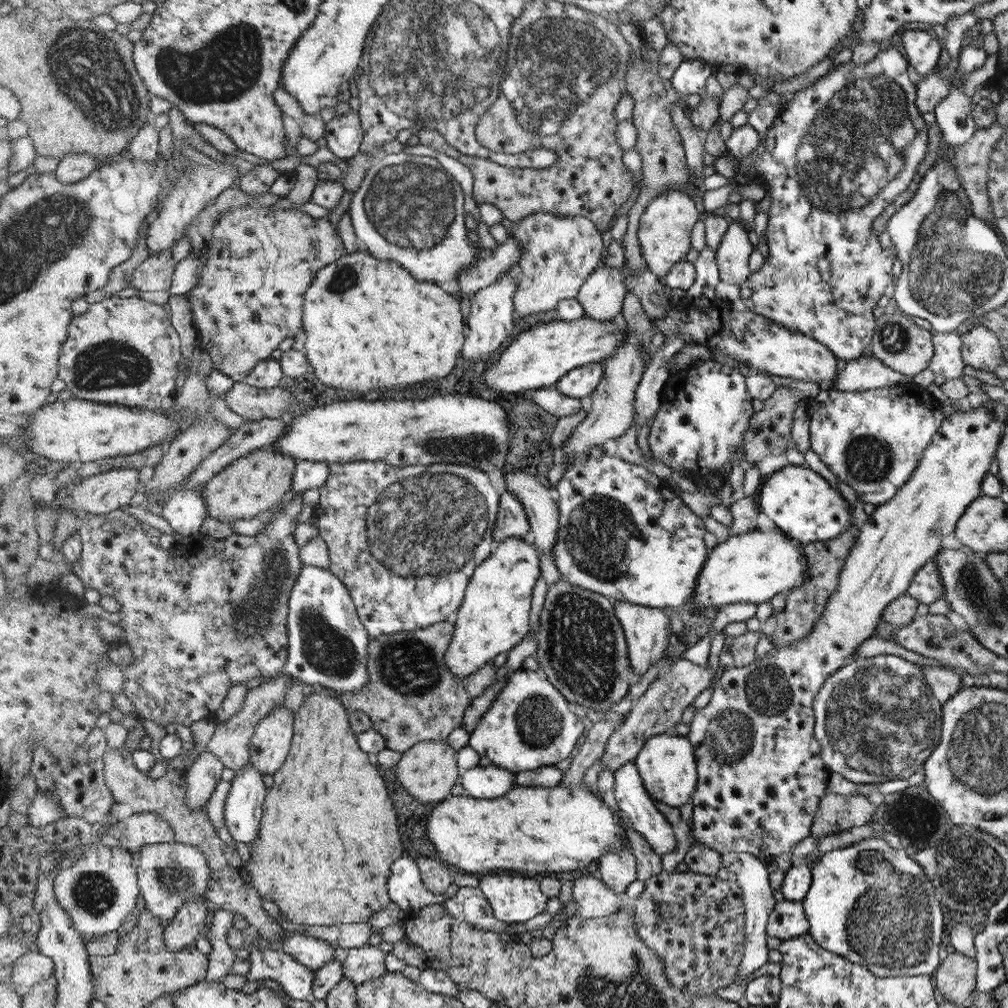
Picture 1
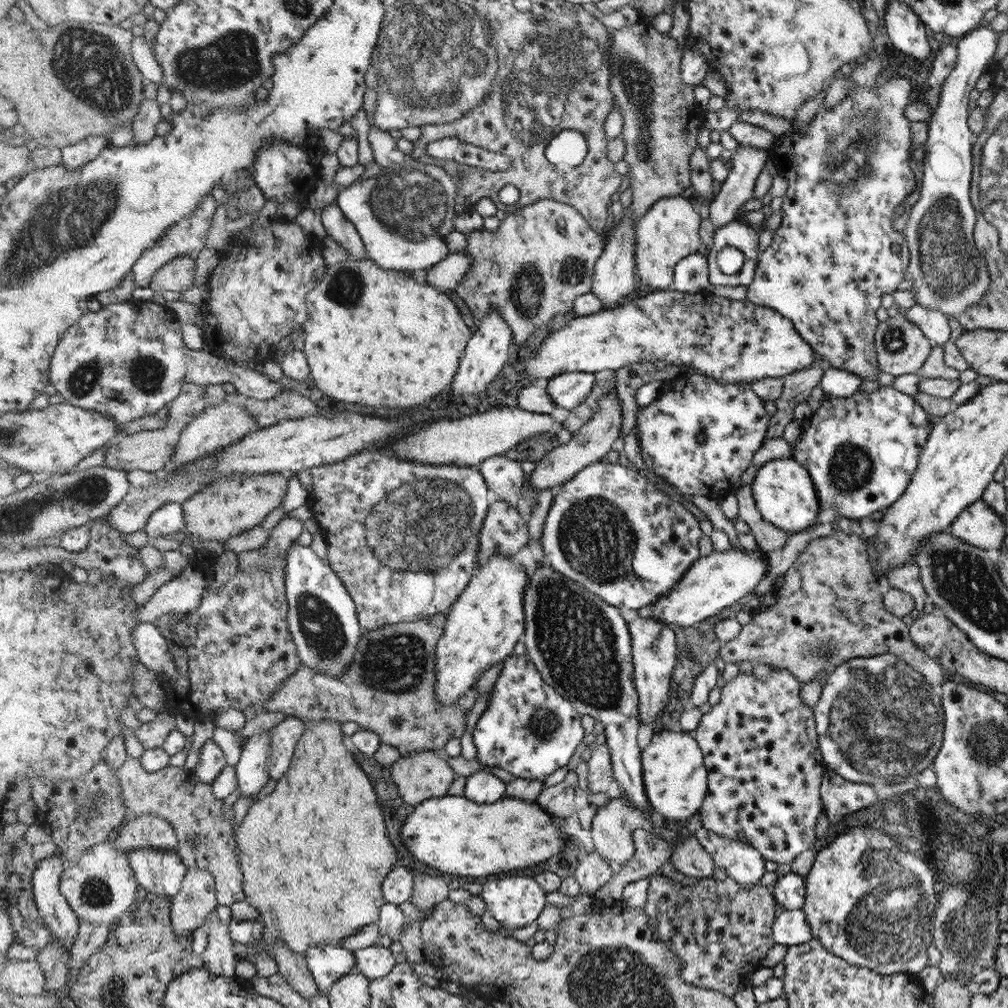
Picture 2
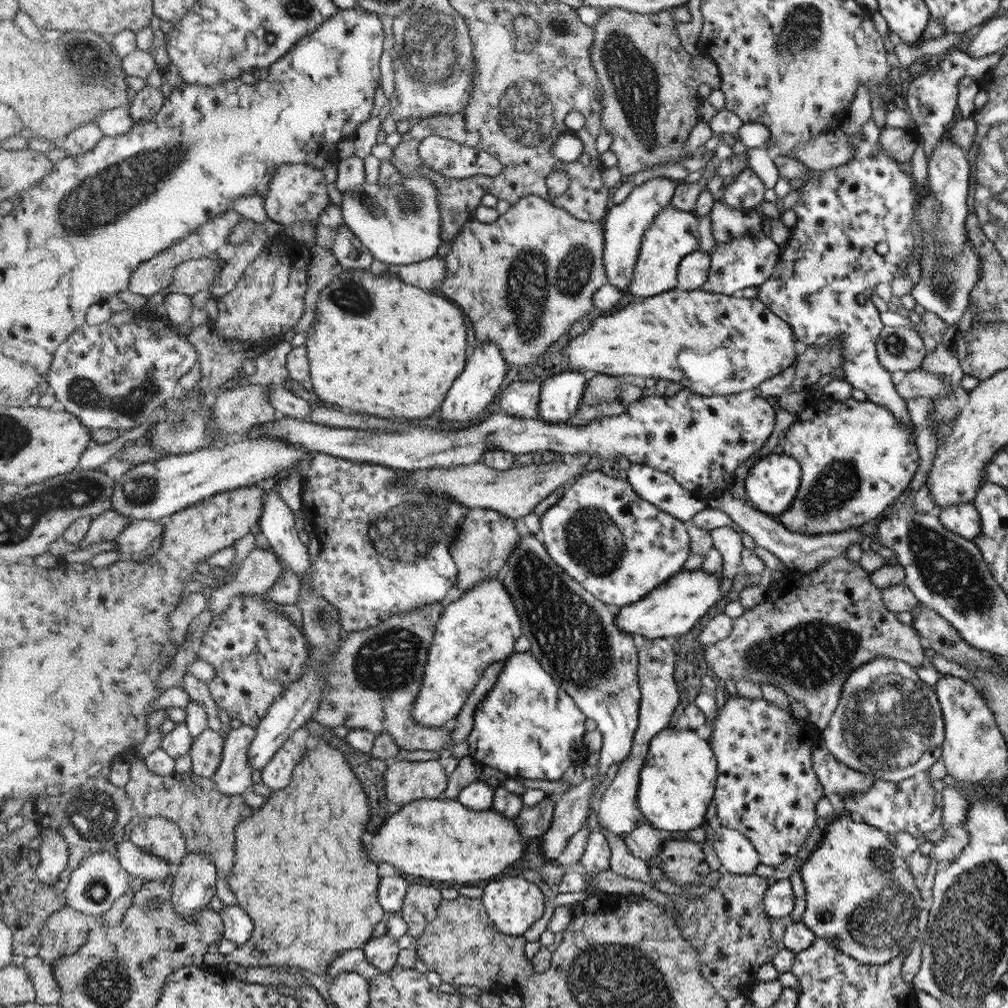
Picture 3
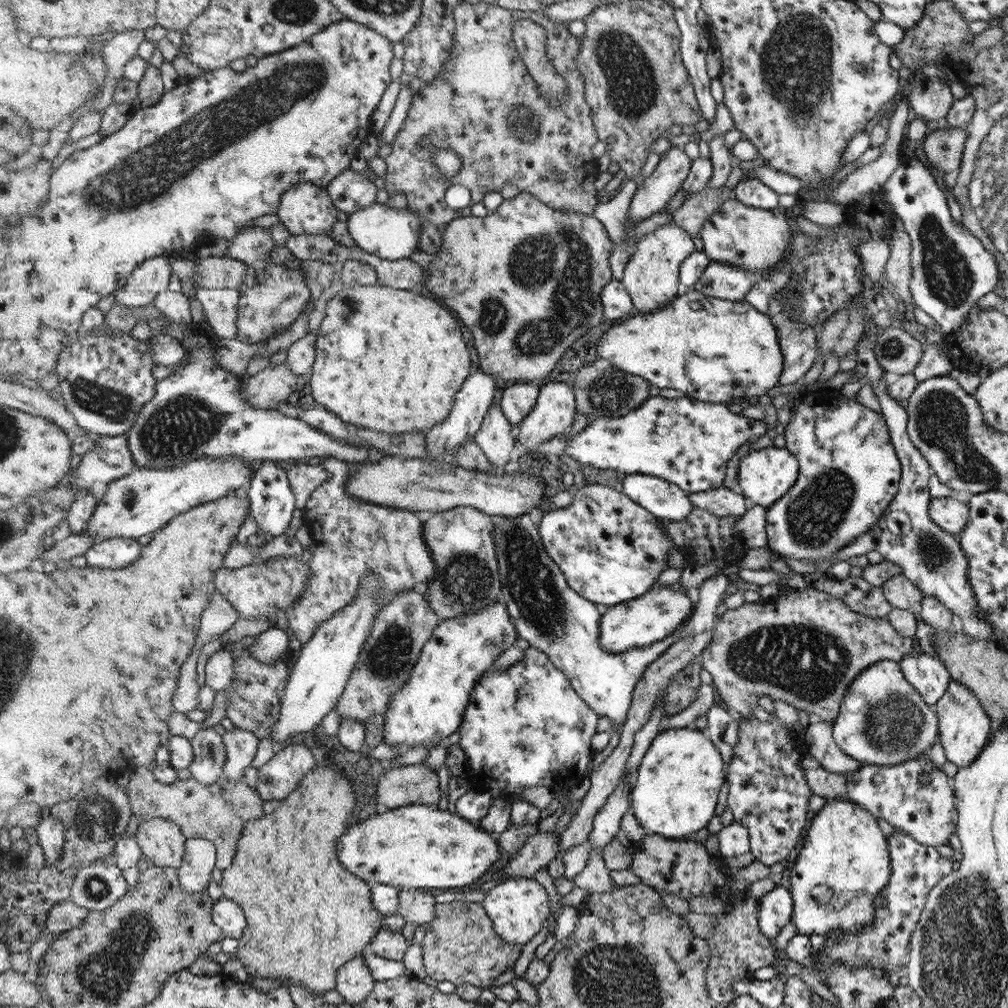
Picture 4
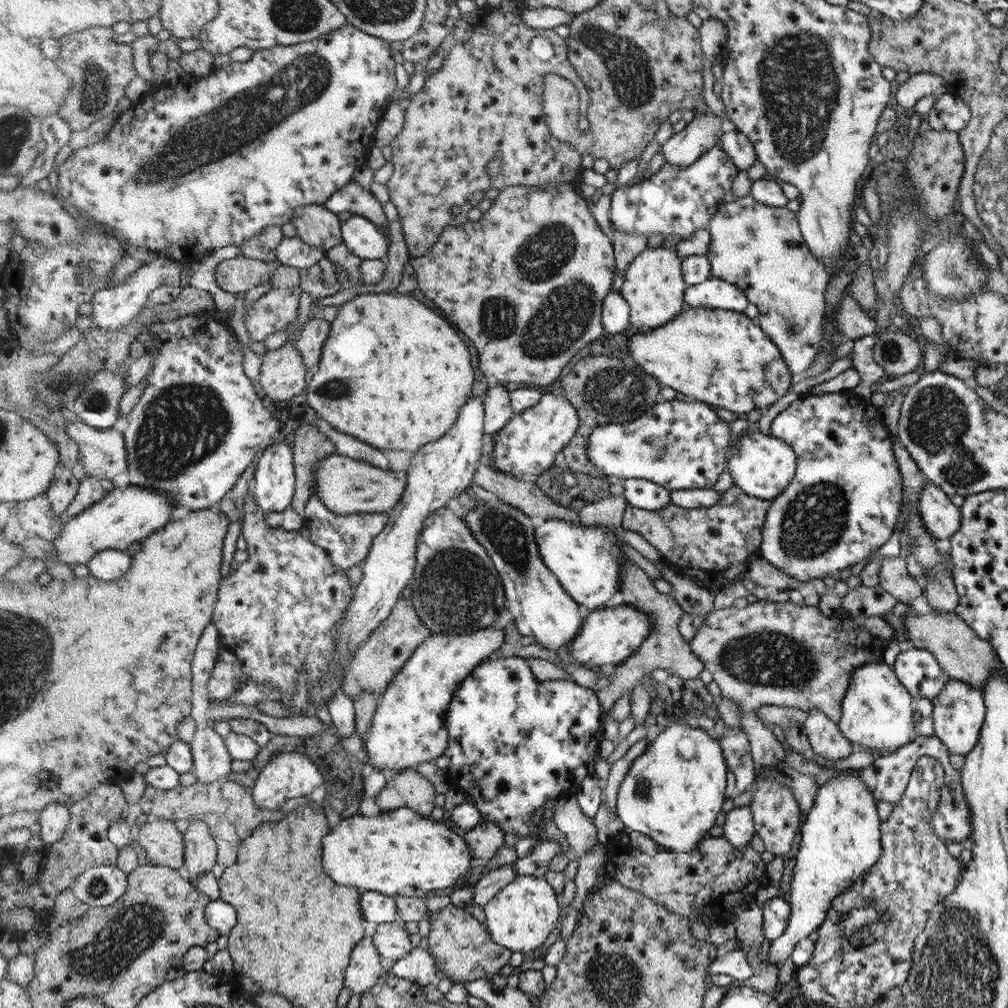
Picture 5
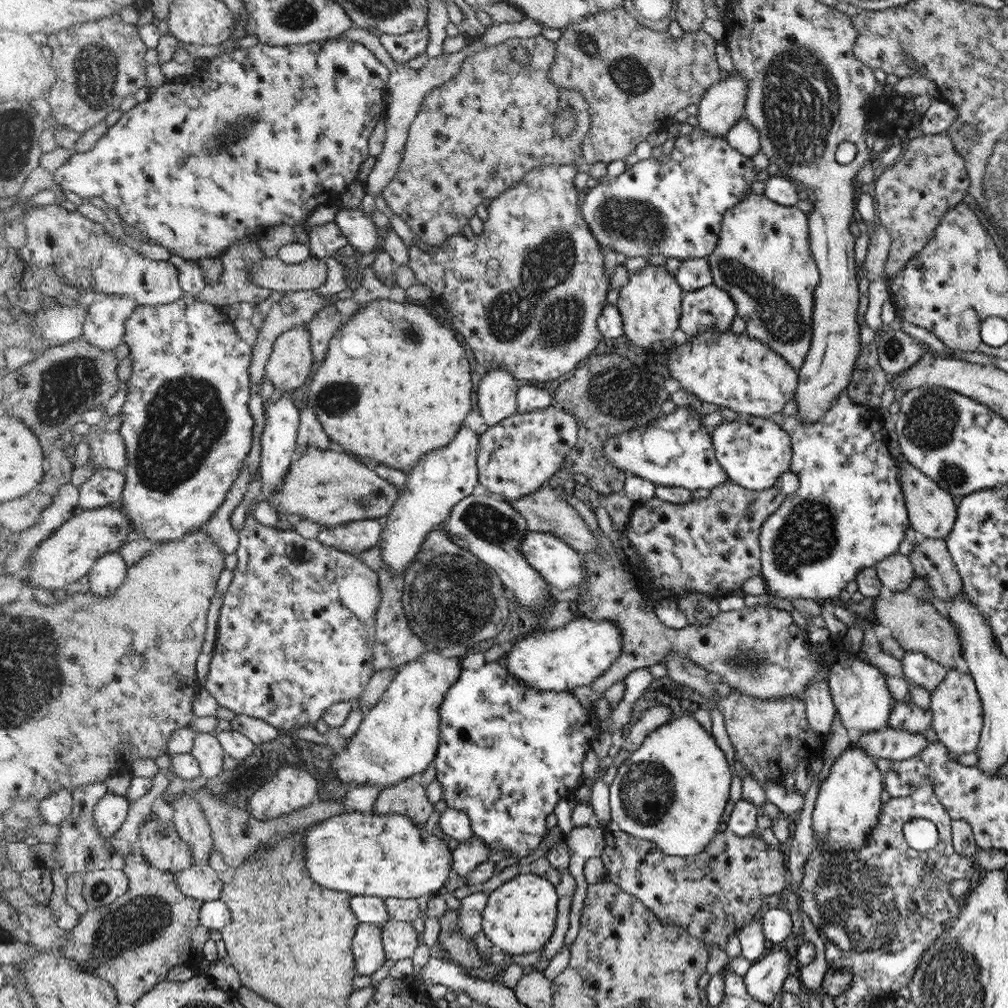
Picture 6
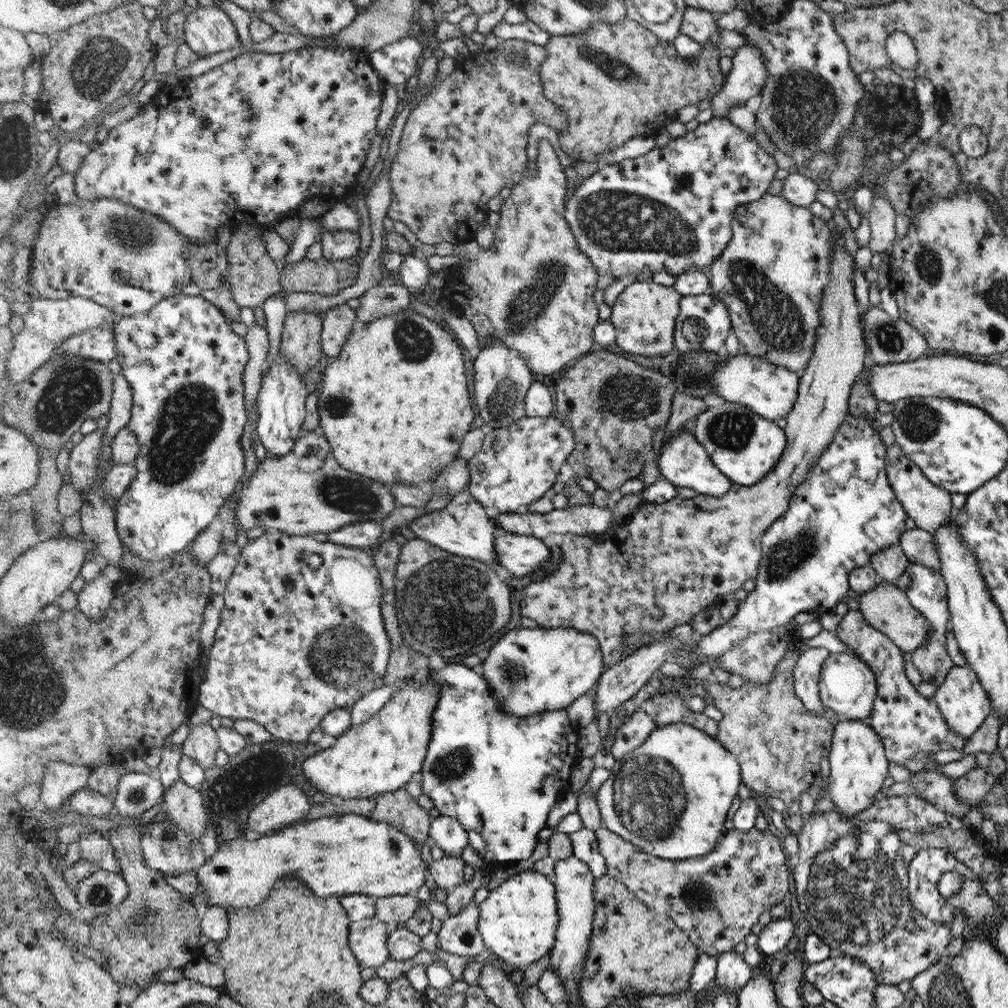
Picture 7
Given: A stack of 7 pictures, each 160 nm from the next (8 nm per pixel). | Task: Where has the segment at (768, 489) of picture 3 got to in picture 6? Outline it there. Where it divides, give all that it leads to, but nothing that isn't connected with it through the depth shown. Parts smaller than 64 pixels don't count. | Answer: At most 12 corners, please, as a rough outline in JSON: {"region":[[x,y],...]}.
{"region":[[749,415],[715,427],[729,480],[755,491],[790,469],[790,434]]}

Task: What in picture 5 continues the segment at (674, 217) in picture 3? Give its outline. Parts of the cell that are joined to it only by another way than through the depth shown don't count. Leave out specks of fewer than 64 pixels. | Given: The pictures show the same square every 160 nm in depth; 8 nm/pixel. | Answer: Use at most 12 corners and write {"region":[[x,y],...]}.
{"region":[[644,249],[619,293],[638,331],[686,309],[683,257]]}

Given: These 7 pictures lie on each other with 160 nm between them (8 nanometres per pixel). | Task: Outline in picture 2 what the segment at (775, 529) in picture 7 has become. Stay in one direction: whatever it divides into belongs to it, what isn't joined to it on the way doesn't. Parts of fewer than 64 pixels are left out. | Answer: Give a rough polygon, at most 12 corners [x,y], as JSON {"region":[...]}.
{"region":[[892,386],[824,394],[793,460],[830,512],[894,504],[933,420]]}

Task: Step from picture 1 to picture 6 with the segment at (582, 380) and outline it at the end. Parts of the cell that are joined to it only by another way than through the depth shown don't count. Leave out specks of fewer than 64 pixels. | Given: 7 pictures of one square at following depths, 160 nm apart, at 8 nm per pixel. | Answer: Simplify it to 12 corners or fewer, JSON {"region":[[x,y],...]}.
{"region":[[552,404],[479,437],[479,482],[518,500],[547,486],[578,443]]}

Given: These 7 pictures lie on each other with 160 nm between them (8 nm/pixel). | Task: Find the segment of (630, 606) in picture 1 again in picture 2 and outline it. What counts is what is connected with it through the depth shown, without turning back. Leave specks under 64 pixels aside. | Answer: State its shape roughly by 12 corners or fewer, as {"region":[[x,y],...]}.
{"region":[[639,615],[628,626],[640,718],[670,700],[677,661],[670,624]]}

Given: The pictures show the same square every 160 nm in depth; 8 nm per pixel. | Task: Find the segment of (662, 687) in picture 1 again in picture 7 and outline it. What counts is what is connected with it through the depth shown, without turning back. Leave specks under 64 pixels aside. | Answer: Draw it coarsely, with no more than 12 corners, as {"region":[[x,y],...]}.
{"region":[[471,903],[443,921],[444,952],[476,957],[484,950],[479,908]]}

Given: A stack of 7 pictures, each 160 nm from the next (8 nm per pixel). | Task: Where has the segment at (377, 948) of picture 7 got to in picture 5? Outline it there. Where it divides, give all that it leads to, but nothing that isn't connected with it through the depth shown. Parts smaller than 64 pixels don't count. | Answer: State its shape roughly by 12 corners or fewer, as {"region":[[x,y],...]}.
{"region":[[374,938],[354,948],[346,986],[364,994],[384,974],[384,959]]}

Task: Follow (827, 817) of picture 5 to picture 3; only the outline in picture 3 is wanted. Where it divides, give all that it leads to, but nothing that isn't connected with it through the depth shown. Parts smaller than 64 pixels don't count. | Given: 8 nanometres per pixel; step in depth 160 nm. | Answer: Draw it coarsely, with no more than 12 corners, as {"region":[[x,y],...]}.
{"region":[[835,816],[800,868],[804,925],[864,964],[908,960],[924,879]]}

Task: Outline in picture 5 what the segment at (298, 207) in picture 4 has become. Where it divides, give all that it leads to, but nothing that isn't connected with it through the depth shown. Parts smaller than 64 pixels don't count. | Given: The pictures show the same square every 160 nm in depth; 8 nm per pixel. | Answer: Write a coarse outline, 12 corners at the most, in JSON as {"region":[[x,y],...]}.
{"region":[[300,207],[292,224],[326,252],[343,242],[338,215]]}

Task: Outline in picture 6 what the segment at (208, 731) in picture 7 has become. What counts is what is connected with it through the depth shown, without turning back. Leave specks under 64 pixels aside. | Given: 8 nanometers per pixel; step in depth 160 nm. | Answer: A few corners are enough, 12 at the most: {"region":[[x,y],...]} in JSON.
{"region":[[200,732],[193,753],[203,774],[225,772],[227,752],[216,733]]}

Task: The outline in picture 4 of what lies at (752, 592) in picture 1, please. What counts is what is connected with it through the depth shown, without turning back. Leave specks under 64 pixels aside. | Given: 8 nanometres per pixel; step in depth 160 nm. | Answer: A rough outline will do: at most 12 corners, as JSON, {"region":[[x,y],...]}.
{"region":[[679,584],[602,610],[618,654],[674,634],[694,611]]}

